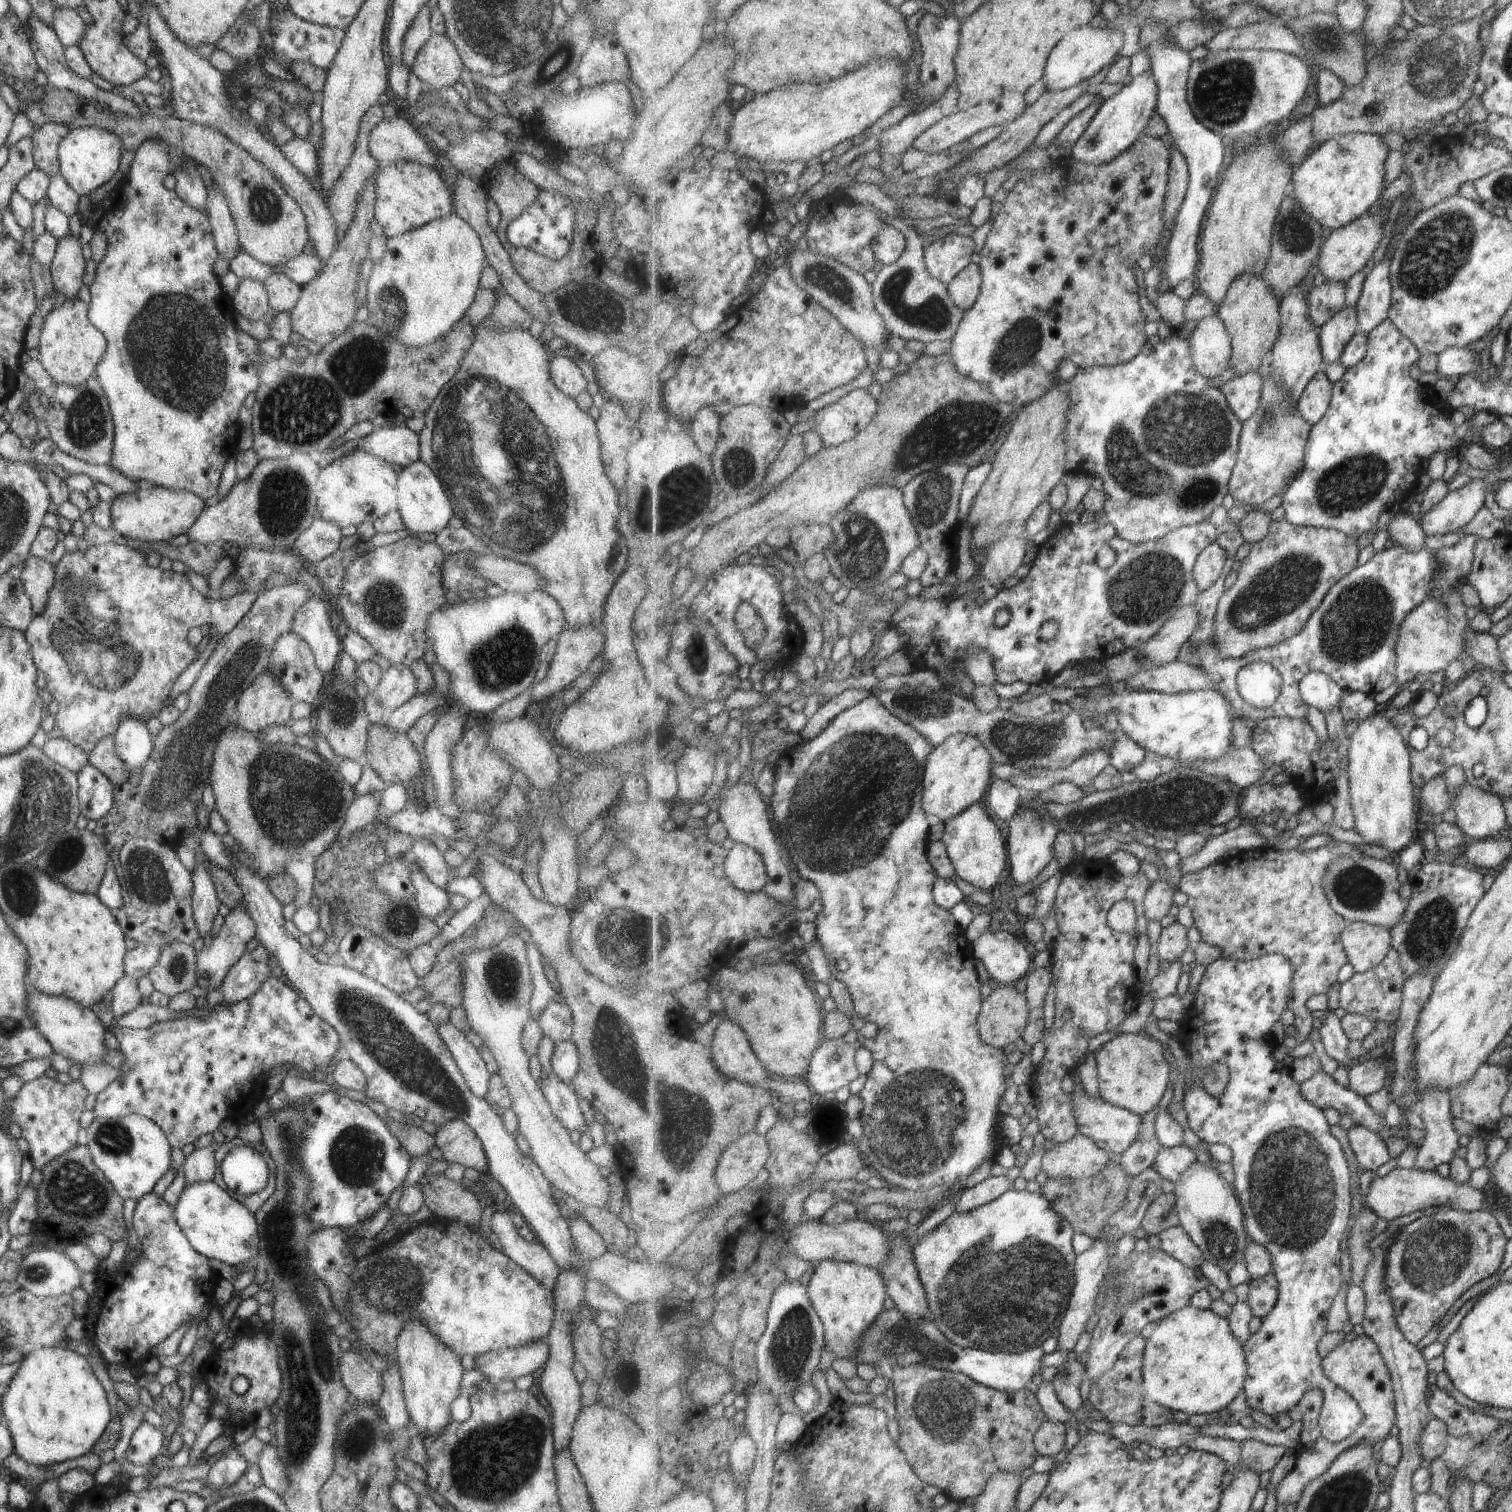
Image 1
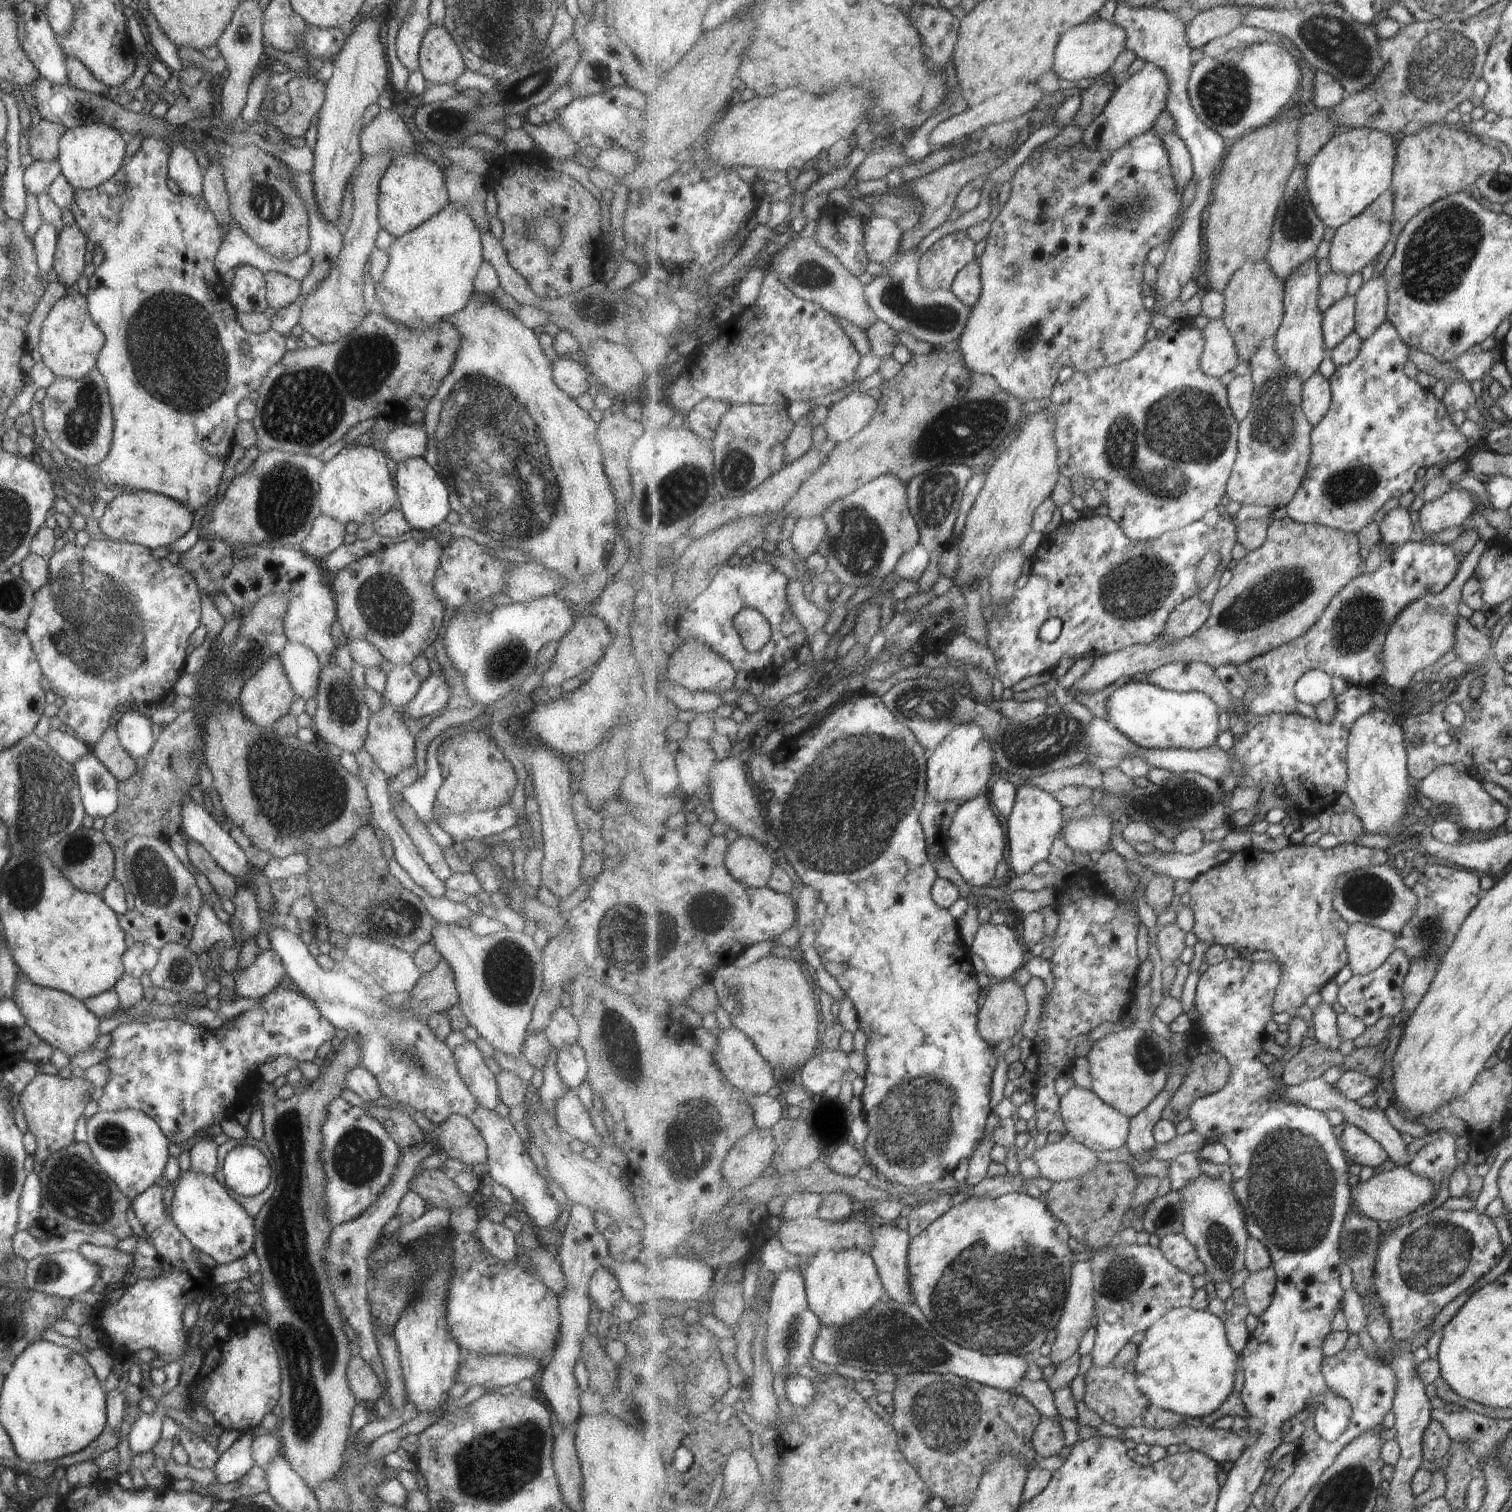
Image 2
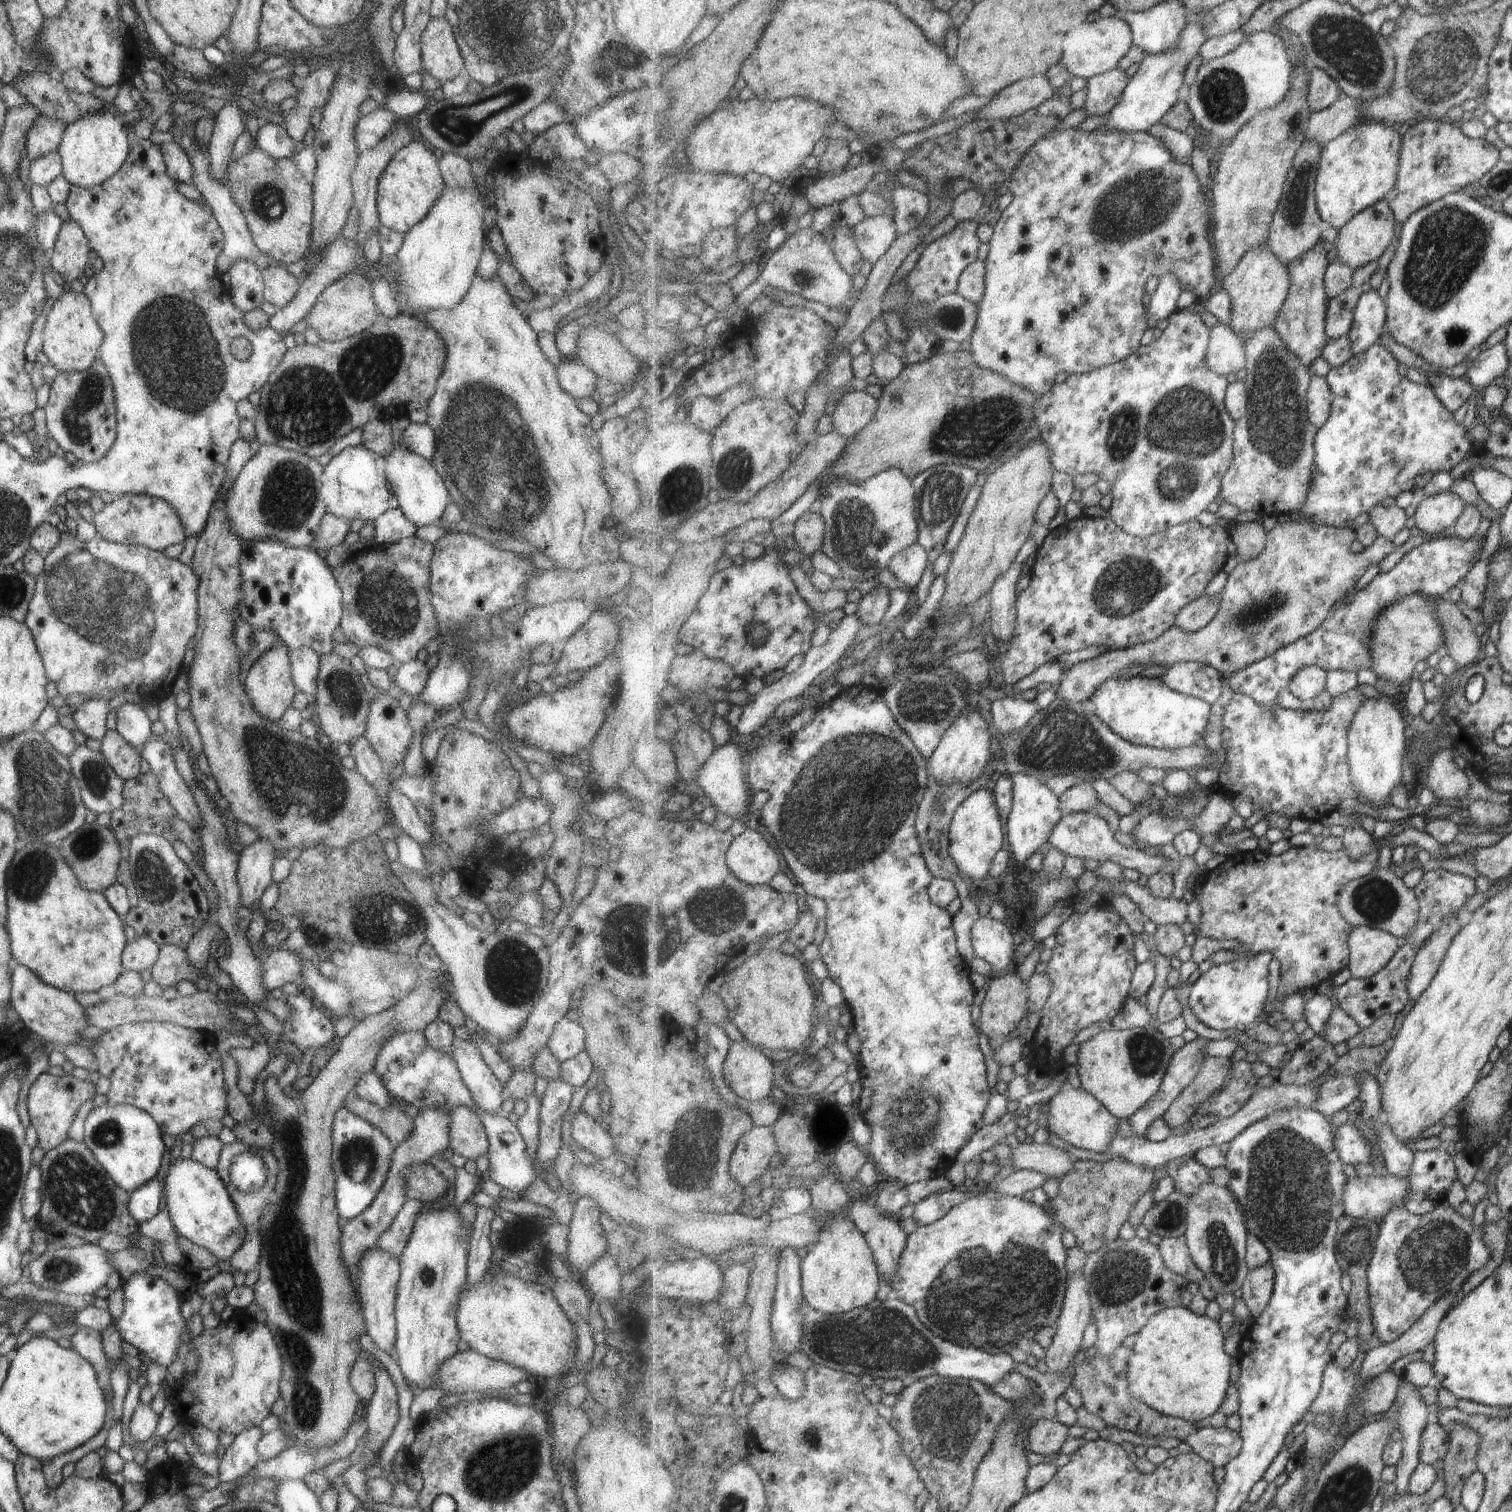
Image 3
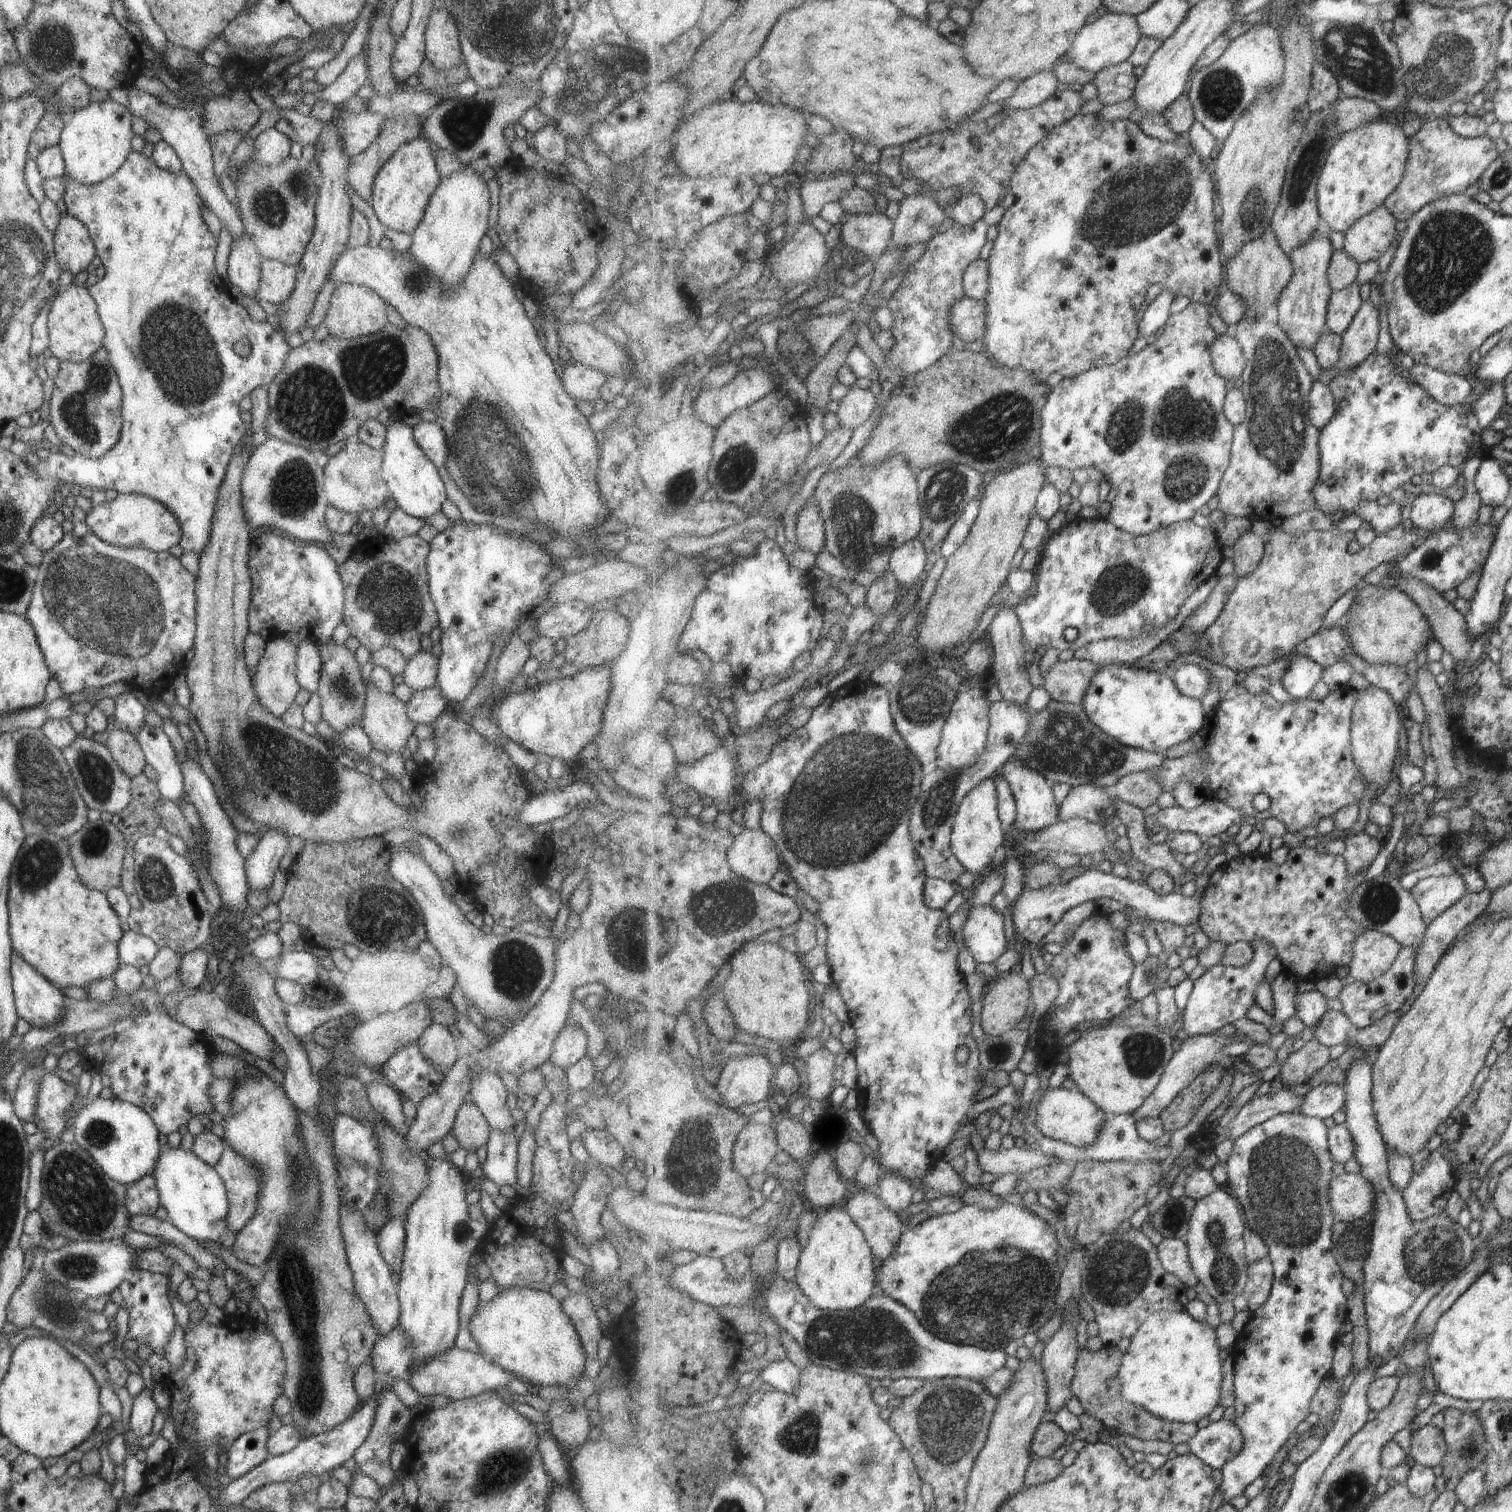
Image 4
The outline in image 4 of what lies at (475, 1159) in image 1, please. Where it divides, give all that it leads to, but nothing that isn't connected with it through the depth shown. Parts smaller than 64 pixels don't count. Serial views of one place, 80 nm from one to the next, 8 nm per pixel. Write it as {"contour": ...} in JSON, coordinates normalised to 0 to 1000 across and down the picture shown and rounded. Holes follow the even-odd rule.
{"contour":[[[308,727],[302,735],[298,747],[302,758],[306,759],[306,761],[308,761],[309,762],[311,761],[314,762],[314,761],[322,757],[323,747],[323,743],[319,740],[317,733],[315,733],[312,728]]]}

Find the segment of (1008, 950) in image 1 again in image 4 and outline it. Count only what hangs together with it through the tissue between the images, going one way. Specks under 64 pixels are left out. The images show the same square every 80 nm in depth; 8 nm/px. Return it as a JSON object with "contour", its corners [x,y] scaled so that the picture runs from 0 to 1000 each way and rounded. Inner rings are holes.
{"contour":[[[655,599],[641,600],[640,606],[636,612],[636,622],[646,637],[658,636],[669,626],[665,620],[663,604]]]}

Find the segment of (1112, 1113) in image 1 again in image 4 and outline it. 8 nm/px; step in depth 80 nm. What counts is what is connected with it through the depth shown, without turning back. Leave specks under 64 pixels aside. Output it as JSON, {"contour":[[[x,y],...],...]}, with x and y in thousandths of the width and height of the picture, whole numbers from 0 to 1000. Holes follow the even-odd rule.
{"contour":[[[702,718],[688,722],[687,724],[688,724],[688,728],[686,730],[685,741],[690,751],[714,759],[720,759],[720,757],[725,756],[726,751],[728,746],[730,745],[732,737],[720,725],[711,720],[704,720]]]}

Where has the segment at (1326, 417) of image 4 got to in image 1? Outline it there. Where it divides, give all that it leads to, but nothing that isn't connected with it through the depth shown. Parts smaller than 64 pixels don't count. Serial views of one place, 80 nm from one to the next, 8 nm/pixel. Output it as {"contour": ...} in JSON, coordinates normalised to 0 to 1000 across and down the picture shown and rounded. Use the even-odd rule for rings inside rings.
{"contour":[[[874,245],[864,255],[863,259],[858,265],[858,271],[863,278],[869,282],[880,271],[882,253]]]}

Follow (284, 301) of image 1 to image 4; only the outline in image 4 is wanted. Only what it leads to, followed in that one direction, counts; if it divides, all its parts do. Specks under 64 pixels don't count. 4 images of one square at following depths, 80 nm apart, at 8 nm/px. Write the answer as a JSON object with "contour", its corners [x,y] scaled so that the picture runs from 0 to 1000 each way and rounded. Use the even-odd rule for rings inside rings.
{"contour":[[[173,170],[171,181],[169,192],[169,197],[171,198],[184,202],[192,195],[195,189],[196,176],[194,175]]]}

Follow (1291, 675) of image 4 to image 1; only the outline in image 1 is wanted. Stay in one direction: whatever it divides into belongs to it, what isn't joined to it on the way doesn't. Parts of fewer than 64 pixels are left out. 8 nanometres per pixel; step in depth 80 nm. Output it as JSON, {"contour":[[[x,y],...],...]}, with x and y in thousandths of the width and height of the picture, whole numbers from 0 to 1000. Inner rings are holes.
{"contour":[[[866,444],[860,452],[861,462],[875,472],[882,469],[887,469],[889,455],[880,447],[874,444]]]}

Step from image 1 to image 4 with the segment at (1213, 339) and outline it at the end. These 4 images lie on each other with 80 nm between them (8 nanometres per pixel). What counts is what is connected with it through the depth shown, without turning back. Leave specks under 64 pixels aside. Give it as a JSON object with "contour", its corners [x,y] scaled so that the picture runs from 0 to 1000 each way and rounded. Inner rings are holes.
{"contour":[[[815,218],[809,222],[806,222],[806,226],[802,231],[804,245],[811,252],[817,253],[821,250],[824,243],[824,235],[819,226],[815,222]]]}

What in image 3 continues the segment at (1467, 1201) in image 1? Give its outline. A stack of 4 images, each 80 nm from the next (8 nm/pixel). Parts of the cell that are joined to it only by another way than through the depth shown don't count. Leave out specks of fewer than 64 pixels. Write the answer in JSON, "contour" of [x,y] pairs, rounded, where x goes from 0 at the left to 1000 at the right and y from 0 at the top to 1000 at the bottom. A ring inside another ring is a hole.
{"contour":[[[917,776],[916,778],[903,778],[892,780],[890,788],[888,788],[890,804],[897,806],[913,808],[923,799],[931,799],[931,794],[933,794],[933,780],[932,778],[923,778]]]}

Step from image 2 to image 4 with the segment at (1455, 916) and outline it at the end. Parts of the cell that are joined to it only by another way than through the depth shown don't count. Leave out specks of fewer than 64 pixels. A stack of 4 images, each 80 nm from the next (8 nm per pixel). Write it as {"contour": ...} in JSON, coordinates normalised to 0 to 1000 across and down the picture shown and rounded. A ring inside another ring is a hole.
{"contour":[[[964,578],[942,580],[933,589],[939,598],[944,612],[970,590],[968,581]]]}

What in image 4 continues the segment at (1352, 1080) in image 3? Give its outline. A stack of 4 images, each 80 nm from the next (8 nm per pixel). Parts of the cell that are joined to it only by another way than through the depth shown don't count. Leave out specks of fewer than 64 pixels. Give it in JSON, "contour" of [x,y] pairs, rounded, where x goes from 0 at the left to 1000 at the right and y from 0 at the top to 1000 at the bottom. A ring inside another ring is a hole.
{"contour":[[[889,717],[872,718],[862,724],[861,731],[856,735],[876,741],[889,733],[890,727]]]}

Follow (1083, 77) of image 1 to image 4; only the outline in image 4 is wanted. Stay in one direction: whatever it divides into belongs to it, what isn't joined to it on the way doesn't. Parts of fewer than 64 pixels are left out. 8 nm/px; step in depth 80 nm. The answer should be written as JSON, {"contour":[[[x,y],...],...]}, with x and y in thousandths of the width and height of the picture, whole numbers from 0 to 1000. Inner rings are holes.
{"contour":[[[732,8],[716,18],[707,34],[708,40],[722,48],[728,48],[736,43],[747,40],[753,27],[757,24],[753,12],[748,9],[740,9]]]}

